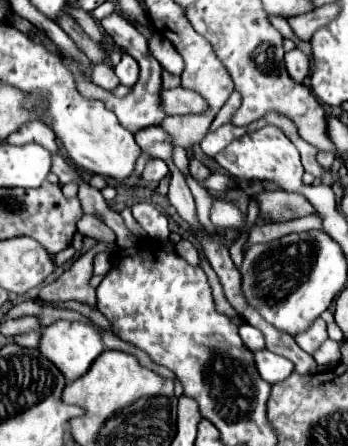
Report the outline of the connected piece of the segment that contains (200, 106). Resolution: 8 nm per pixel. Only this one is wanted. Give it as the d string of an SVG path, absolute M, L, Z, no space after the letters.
M178 87L161 91L163 109L169 115L193 115L204 113L208 109L207 102L196 92Z

